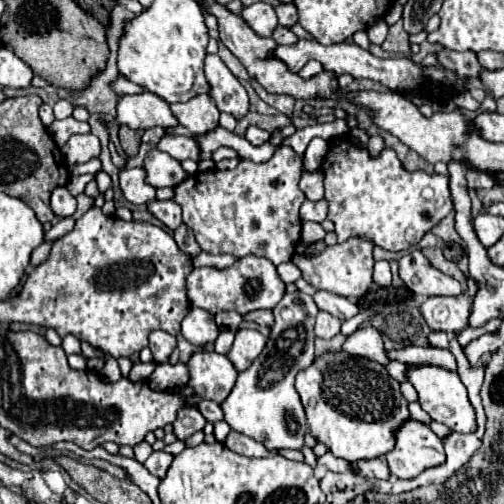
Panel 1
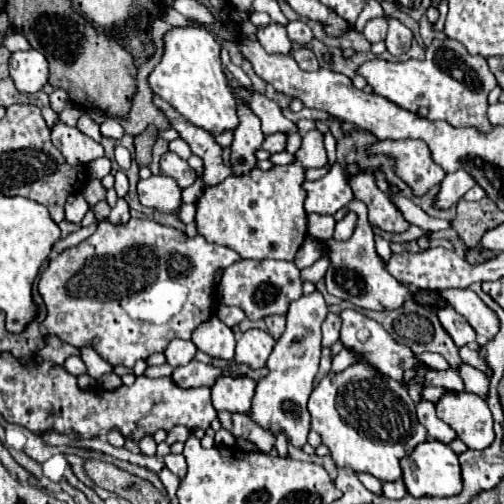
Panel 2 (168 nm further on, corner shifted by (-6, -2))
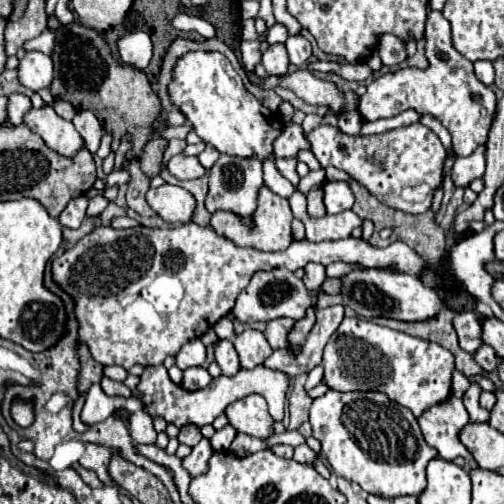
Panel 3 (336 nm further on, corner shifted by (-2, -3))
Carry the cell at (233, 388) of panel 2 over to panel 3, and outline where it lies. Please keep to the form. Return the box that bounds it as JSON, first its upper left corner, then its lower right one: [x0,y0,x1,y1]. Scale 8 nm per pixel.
[225,394,273,438]

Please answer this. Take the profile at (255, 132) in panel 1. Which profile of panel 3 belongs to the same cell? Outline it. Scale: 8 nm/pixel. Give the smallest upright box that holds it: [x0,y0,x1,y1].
[273,122,309,158]

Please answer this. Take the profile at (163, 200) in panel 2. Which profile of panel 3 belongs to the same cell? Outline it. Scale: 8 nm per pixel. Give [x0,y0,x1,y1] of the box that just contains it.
[145,184,195,224]

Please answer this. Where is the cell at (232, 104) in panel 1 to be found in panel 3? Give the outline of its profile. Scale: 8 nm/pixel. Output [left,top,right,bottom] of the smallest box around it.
[205,154,263,220]

